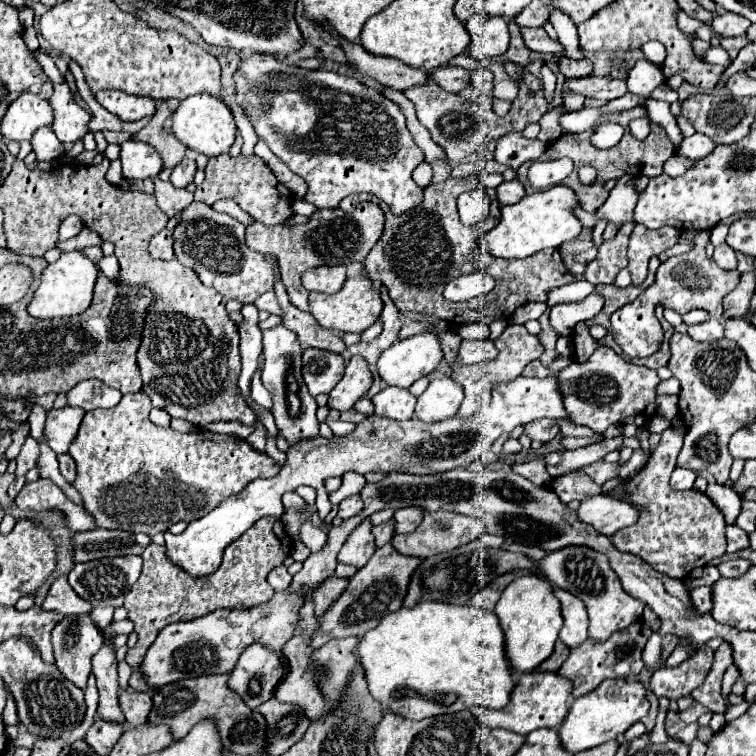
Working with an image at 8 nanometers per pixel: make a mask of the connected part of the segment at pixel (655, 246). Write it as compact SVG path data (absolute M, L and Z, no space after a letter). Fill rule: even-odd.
M634 224L628 246L628 266L626 266L634 286L640 286L644 282L648 274L648 260L672 248L678 242L678 238L680 238L680 230L676 228L650 230L644 228L644 224Z

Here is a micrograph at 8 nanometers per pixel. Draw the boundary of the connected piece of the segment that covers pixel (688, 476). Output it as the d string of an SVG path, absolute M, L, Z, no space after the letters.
M676 468L672 472L672 478L670 478L670 486L674 490L688 490L694 486L694 480L696 480L696 474L688 468Z

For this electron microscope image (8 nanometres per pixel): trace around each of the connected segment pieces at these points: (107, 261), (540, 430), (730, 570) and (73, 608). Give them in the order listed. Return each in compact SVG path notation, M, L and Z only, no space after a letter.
M114 256L102 258L102 260L98 262L98 266L100 266L100 272L102 272L106 278L116 280L116 276L118 276L118 272L120 272L120 264L118 264L118 260L116 260Z
M532 420L532 422L524 424L524 434L530 436L530 440L550 442L558 434L556 420Z
M734 558L734 560L726 560L726 562L718 564L718 570L722 576L737 578L742 572L748 570L748 566L751 566L751 563L746 558Z
M60 576L53 582L42 606L48 608L48 610L58 610L62 614L80 614L80 612L90 612L92 610L92 604L82 600L72 590L67 576Z

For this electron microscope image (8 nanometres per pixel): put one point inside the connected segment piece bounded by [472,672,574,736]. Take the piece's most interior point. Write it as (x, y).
(540, 700)

